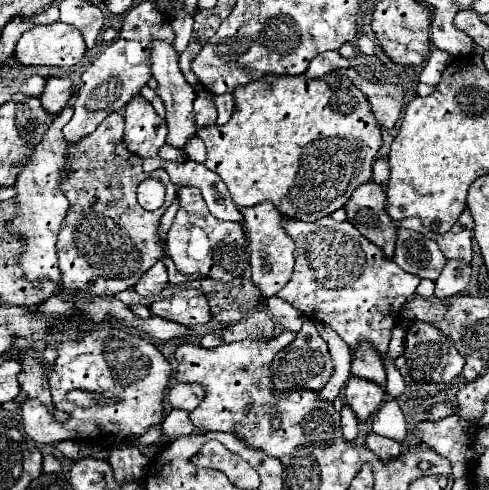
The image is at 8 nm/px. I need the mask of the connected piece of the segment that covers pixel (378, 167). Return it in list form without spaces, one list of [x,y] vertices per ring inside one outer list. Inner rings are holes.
[[[378,157],[378,159],[374,159],[372,181],[386,185],[386,181],[388,181],[388,157]]]

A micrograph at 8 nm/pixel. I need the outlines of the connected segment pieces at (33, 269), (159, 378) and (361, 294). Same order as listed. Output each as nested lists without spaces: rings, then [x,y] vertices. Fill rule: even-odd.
[[[68,103],[58,115],[54,115],[54,123],[50,123],[50,127],[46,129],[42,143],[38,143],[34,155],[30,155],[30,159],[22,165],[22,171],[18,173],[18,179],[14,183],[16,195],[12,197],[16,211],[10,223],[6,223],[6,229],[12,235],[16,235],[18,241],[22,243],[20,267],[26,279],[30,279],[30,283],[50,281],[54,283],[56,293],[68,293],[62,287],[62,273],[56,265],[56,235],[68,211],[68,199],[62,191],[58,191],[58,179],[64,167],[64,149],[66,149],[62,127],[70,121],[70,117],[72,117],[72,103]]]
[[[78,315],[52,323],[46,329],[44,341],[58,351],[58,357],[48,371],[52,401],[56,409],[66,411],[70,419],[66,423],[56,423],[42,405],[35,411],[35,401],[27,399],[21,406],[22,422],[26,435],[36,443],[50,445],[62,439],[102,439],[108,443],[124,443],[130,435],[144,435],[152,425],[160,425],[164,421],[162,399],[168,389],[172,369],[154,343],[126,329],[114,327],[110,319],[106,319],[106,323],[88,323]],[[72,387],[96,391],[106,397],[118,395],[122,401],[118,405],[96,405],[84,409],[66,403],[64,395]]]
[[[284,217],[282,227],[296,243],[296,267],[278,297],[300,309],[308,319],[330,325],[352,351],[360,343],[370,343],[384,359],[400,309],[416,293],[420,277],[402,271],[394,259],[384,257],[382,249],[374,247],[348,221],[338,223],[322,217],[304,223]]]

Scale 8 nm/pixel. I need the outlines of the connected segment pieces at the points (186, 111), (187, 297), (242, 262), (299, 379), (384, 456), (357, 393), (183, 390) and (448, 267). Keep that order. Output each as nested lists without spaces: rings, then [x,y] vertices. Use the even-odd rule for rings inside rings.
[[[166,41],[150,43],[150,69],[152,69],[152,75],[158,81],[156,93],[162,97],[162,101],[166,105],[166,123],[168,123],[168,131],[170,131],[166,143],[172,145],[172,147],[182,149],[184,143],[196,133],[194,115],[192,115],[192,101],[196,99],[196,93],[186,83],[180,67],[178,67],[178,53],[176,53],[172,43],[166,43]]]
[[[178,289],[172,297],[154,301],[150,311],[162,319],[170,319],[182,325],[198,325],[212,319],[206,295],[202,295],[198,289]]]
[[[180,187],[178,195],[180,195],[180,209],[166,239],[166,251],[172,257],[176,269],[184,275],[202,275],[220,281],[230,281],[234,277],[246,275],[250,267],[248,263],[250,257],[246,251],[248,239],[240,223],[216,219],[208,211],[202,193],[196,187]]]
[[[306,321],[302,325],[302,329],[298,331],[296,339],[274,357],[272,369],[274,369],[274,385],[280,391],[302,389],[302,387],[320,391],[326,385],[326,381],[332,375],[332,361],[330,361],[330,355],[328,355],[326,341],[318,335],[316,325],[312,321]]]
[[[368,433],[366,437],[366,447],[370,451],[374,451],[378,455],[380,461],[388,463],[392,459],[396,459],[400,453],[402,453],[402,445],[394,439],[388,439],[388,437],[380,437],[376,433]]]
[[[358,377],[348,379],[344,395],[346,395],[346,405],[356,413],[360,421],[370,419],[380,409],[380,403],[384,399],[384,391],[376,383]]]
[[[176,383],[166,393],[168,405],[172,409],[184,409],[184,411],[192,411],[194,407],[198,407],[202,397],[204,397],[204,389],[198,383]]]
[[[448,259],[448,263],[444,265],[440,277],[436,279],[436,291],[434,297],[438,299],[446,299],[452,295],[458,295],[466,289],[468,281],[470,281],[470,263],[466,263],[464,259]]]

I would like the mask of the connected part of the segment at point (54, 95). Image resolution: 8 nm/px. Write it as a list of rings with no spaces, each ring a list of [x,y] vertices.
[[[48,77],[46,87],[40,95],[40,103],[42,103],[42,107],[46,107],[46,111],[50,111],[50,115],[54,115],[70,101],[72,93],[74,93],[74,85],[70,79]]]

